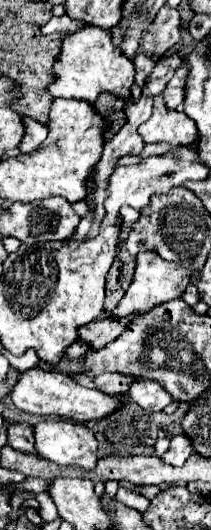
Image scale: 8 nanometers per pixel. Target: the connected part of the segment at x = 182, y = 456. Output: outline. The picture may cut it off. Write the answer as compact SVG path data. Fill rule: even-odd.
M176 434L176 436L170 440L170 448L168 448L168 452L162 454L160 460L162 460L164 464L182 466L182 464L188 460L188 456L190 456L192 452L194 452L194 450L190 448L190 440L184 440L182 434Z

